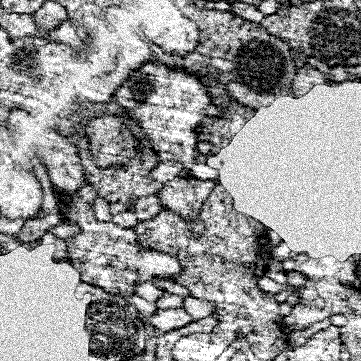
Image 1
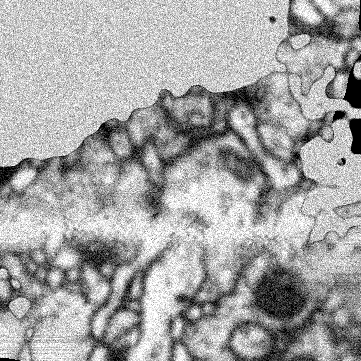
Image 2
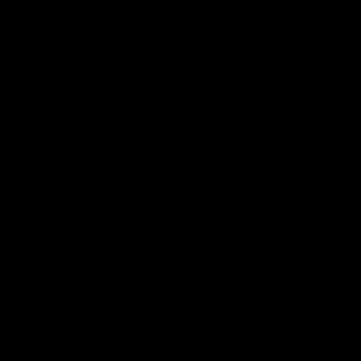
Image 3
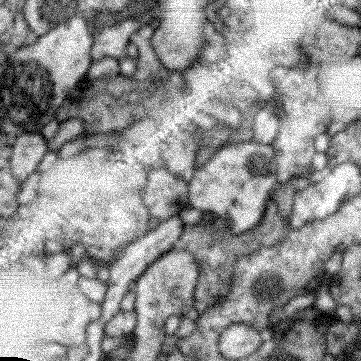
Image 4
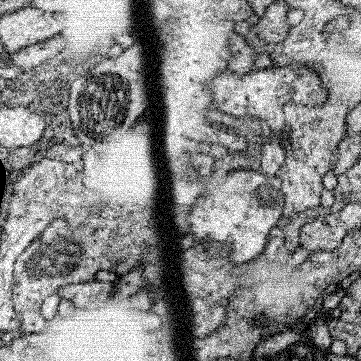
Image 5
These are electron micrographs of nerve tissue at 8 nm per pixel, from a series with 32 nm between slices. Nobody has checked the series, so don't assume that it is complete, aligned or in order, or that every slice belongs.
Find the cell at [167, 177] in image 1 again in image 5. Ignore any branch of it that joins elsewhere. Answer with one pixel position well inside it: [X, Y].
[184, 179]

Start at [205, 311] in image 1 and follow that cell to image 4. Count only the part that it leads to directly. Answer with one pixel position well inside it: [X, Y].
[28, 191]

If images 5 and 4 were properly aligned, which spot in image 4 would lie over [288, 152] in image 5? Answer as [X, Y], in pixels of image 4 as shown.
[281, 119]

